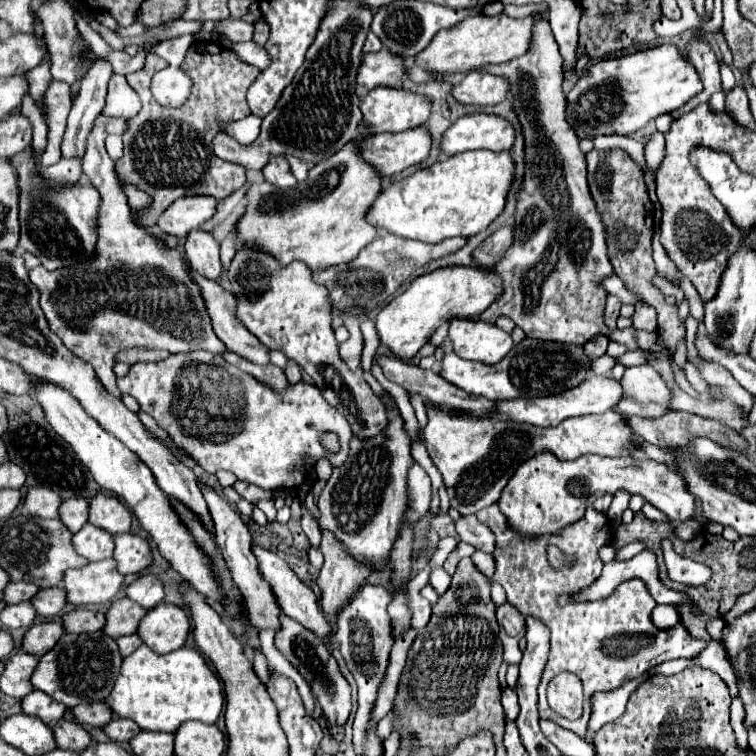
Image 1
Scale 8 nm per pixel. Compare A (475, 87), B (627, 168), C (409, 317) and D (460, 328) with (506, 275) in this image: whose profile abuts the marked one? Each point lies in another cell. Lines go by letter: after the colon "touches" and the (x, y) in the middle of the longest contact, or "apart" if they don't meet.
A: touches (501, 78)
B: touches (598, 214)
C: touches (498, 294)
D: touches (486, 321)

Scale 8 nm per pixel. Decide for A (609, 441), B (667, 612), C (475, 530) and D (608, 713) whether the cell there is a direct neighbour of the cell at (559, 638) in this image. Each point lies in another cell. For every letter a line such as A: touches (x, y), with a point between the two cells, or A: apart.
A: touches (486, 507)
B: touches (656, 626)
C: touches (489, 530)
D: touches (605, 691)

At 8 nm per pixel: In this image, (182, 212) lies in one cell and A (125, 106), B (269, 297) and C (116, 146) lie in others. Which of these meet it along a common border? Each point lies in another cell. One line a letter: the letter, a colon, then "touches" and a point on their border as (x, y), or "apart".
A: apart
B: apart
C: apart

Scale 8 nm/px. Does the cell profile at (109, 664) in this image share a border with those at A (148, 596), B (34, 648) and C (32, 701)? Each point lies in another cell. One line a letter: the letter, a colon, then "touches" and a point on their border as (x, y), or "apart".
A: apart
B: touches (53, 645)
C: touches (51, 697)

